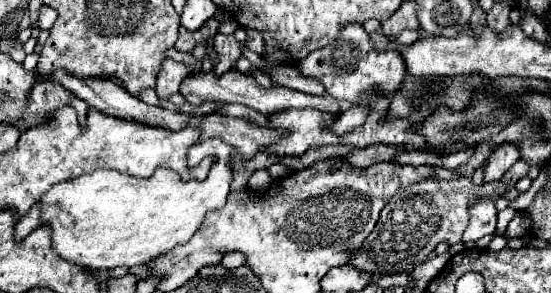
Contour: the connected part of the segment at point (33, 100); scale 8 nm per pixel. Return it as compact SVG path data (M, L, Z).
M53 81L35 83L29 91L27 107L25 107L23 115L19 117L19 125L25 129L35 127L43 117L47 117L51 111L55 111L57 107L63 107L63 105L77 105L79 121L85 123L87 105L81 99L77 99L71 91L63 89L63 85L59 85L59 83L53 83Z

